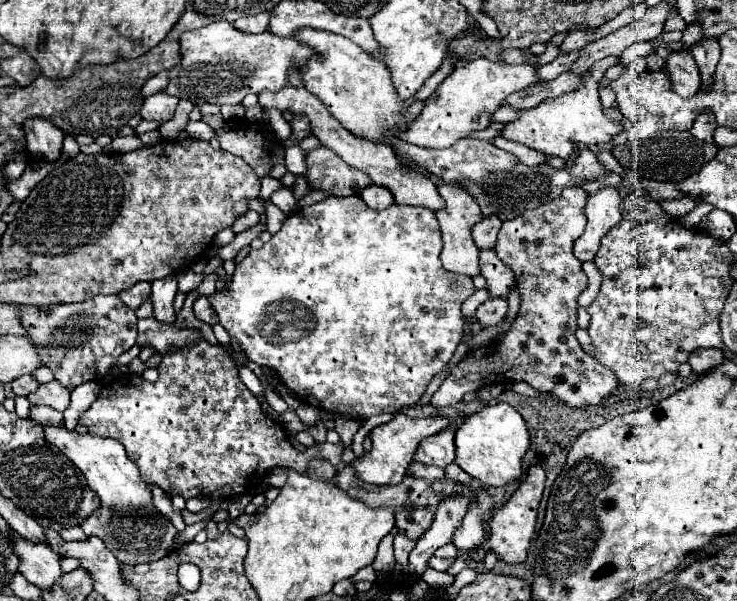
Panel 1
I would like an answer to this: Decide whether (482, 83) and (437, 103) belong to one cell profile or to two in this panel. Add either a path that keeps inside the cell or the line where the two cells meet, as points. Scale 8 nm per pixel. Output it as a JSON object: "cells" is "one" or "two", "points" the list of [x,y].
{"cells":"one","points":[[461,99]]}

